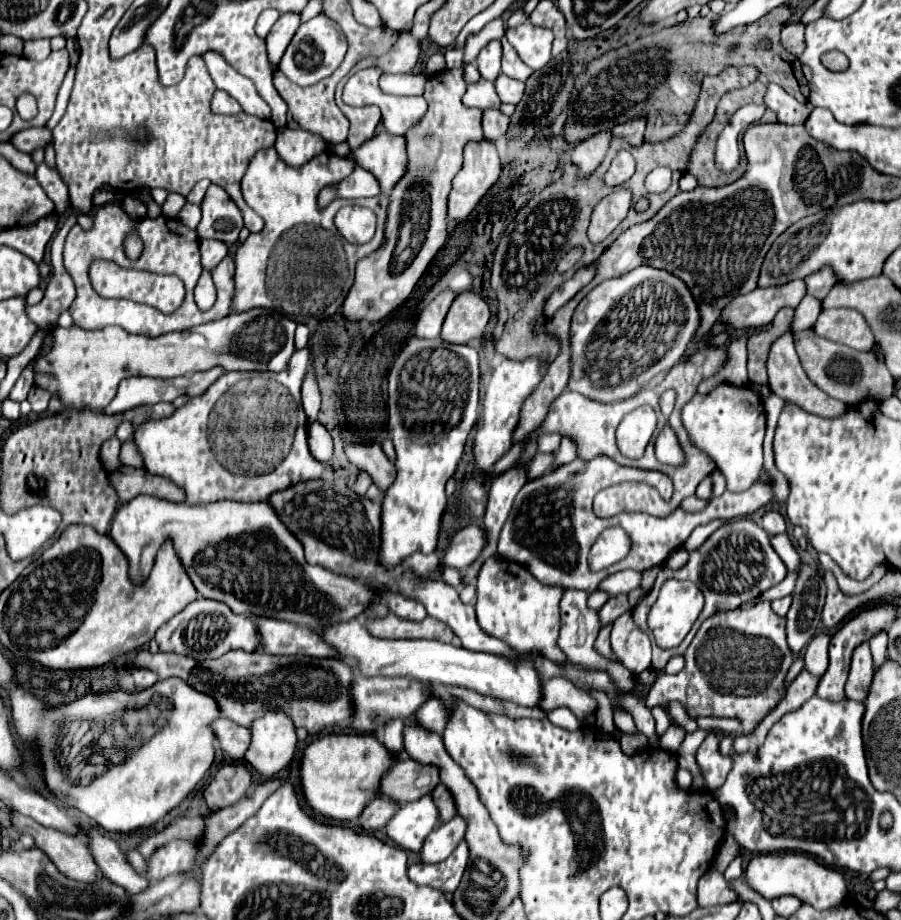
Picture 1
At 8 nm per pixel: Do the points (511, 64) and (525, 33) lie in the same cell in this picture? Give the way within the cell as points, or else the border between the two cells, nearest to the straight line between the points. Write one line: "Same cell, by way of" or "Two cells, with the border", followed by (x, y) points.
Two cells, with the border (505, 37), (508, 39), (508, 42), (512, 44), (513, 49), (516, 49), (518, 56), (520, 56), (520, 58), (533, 71)

